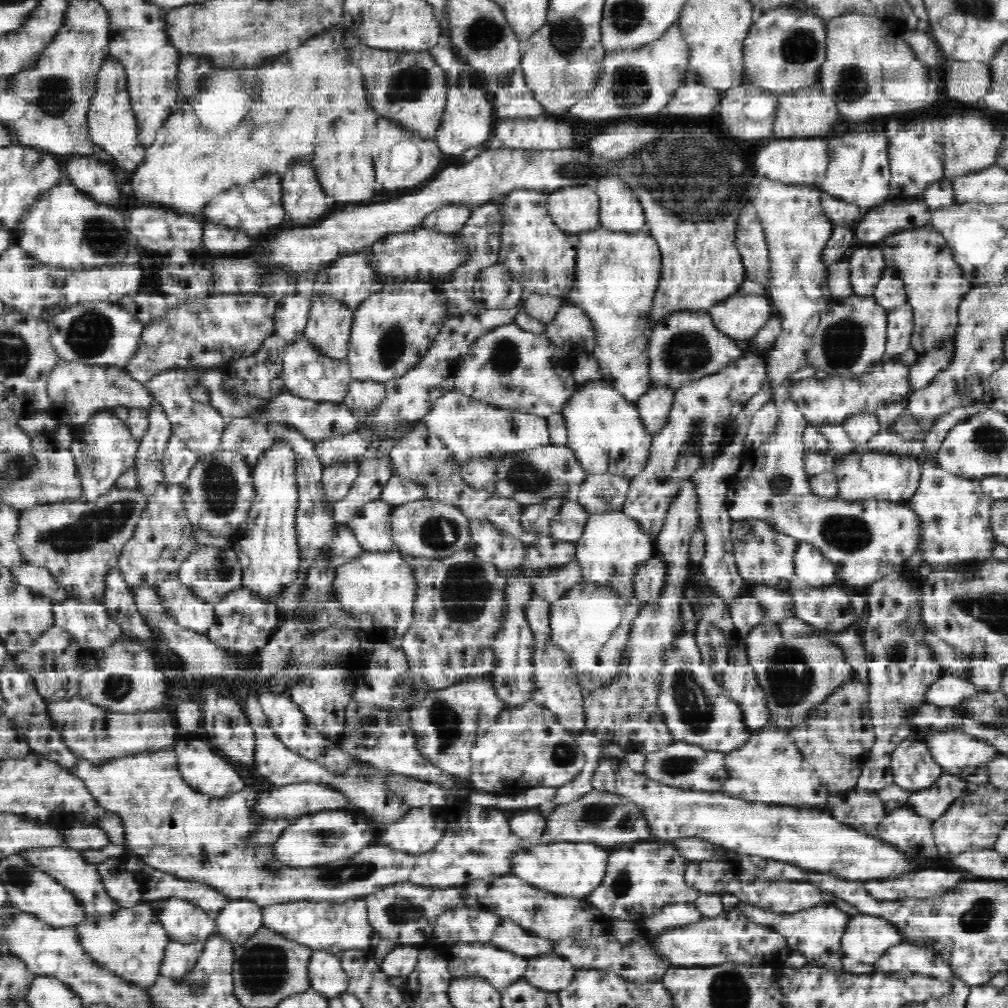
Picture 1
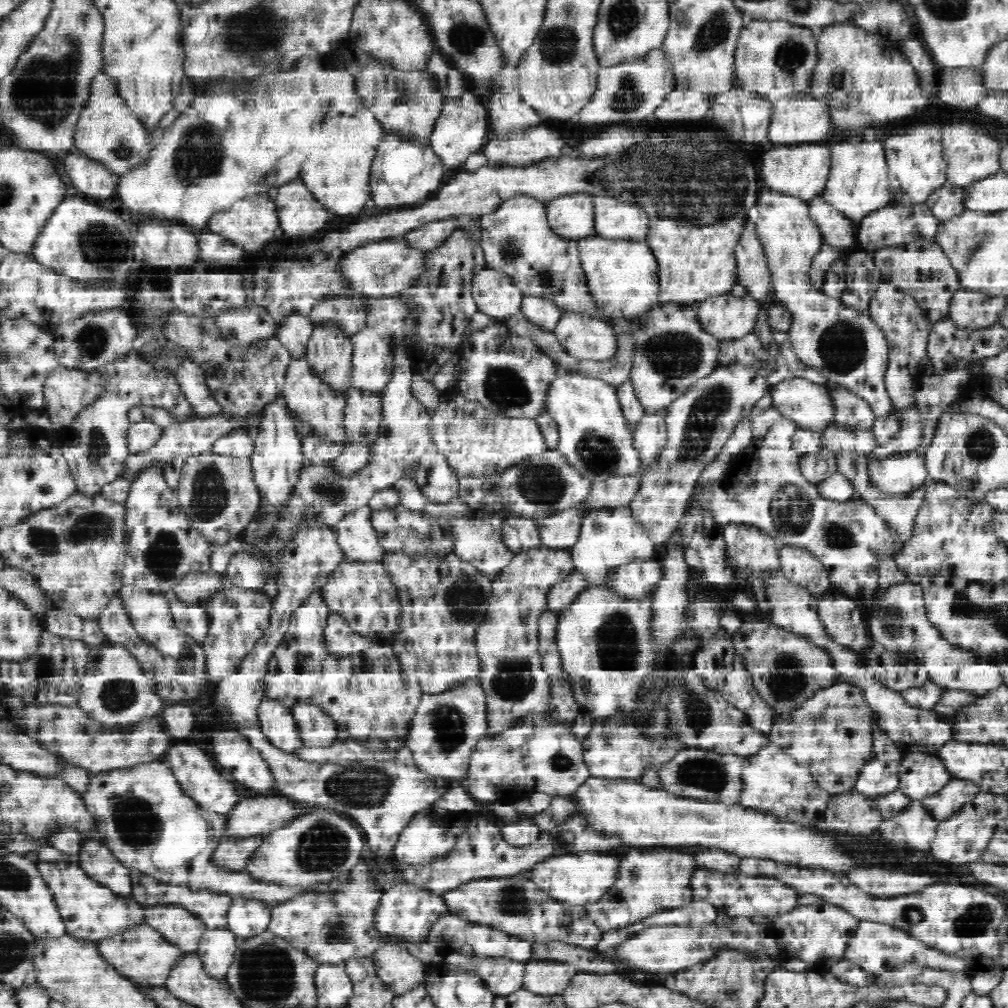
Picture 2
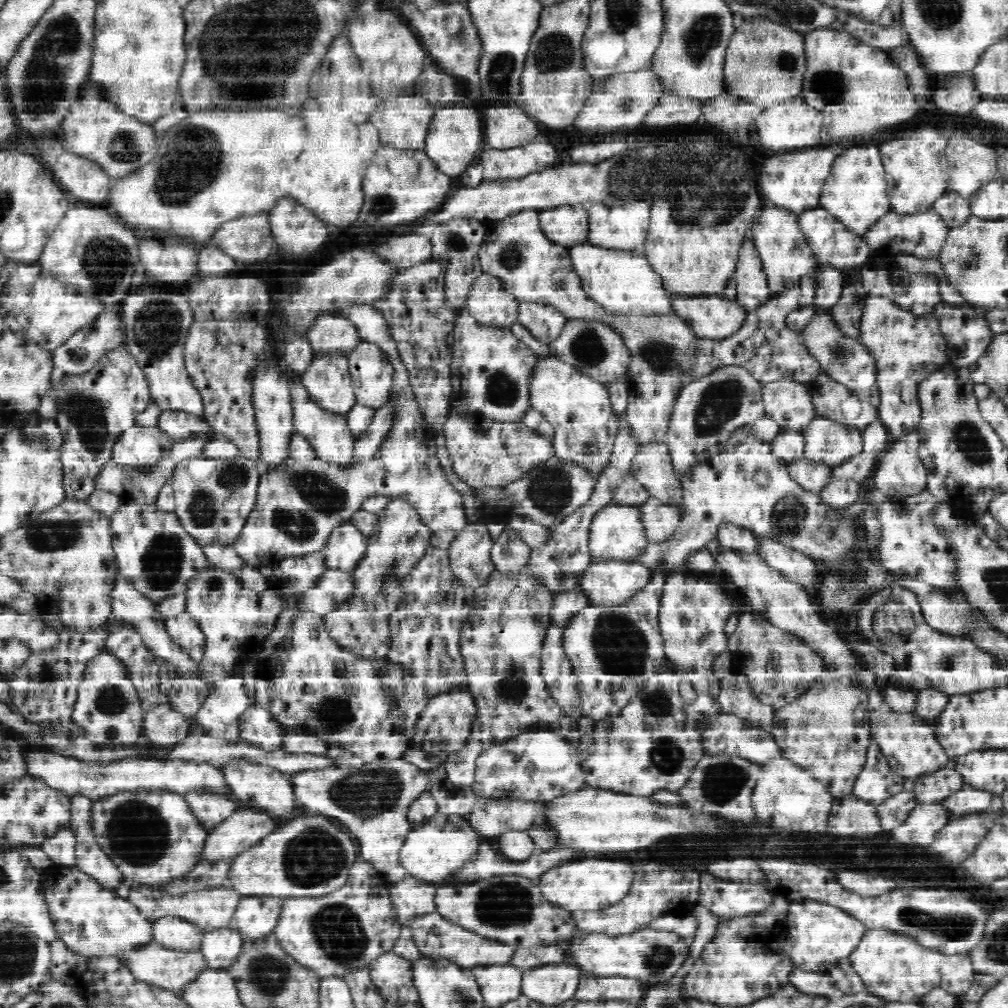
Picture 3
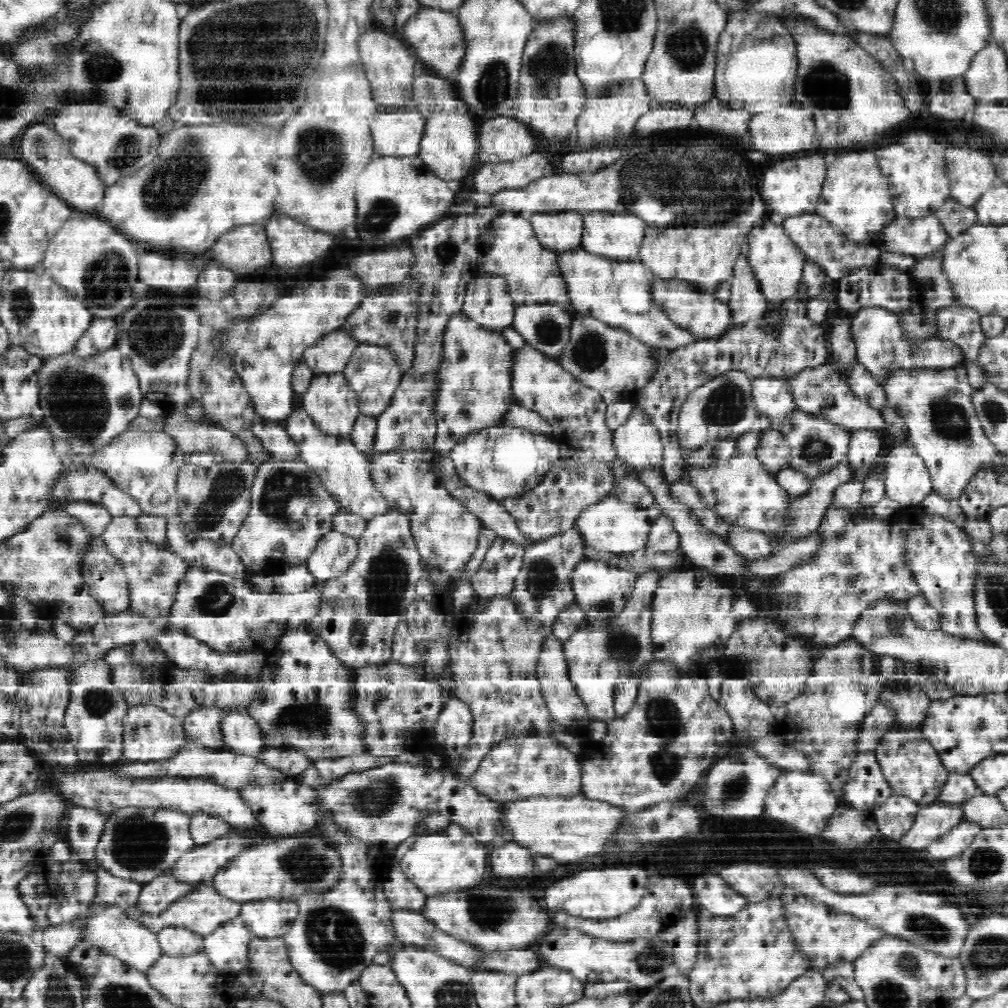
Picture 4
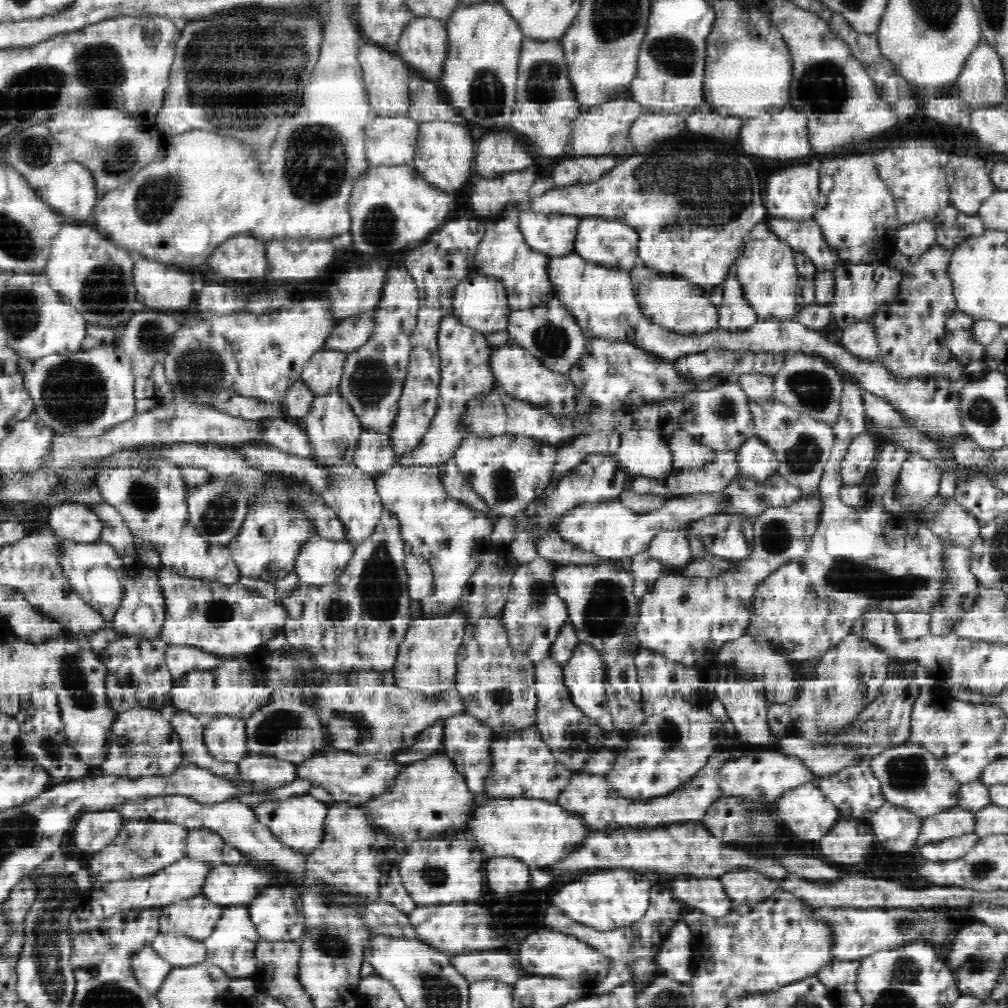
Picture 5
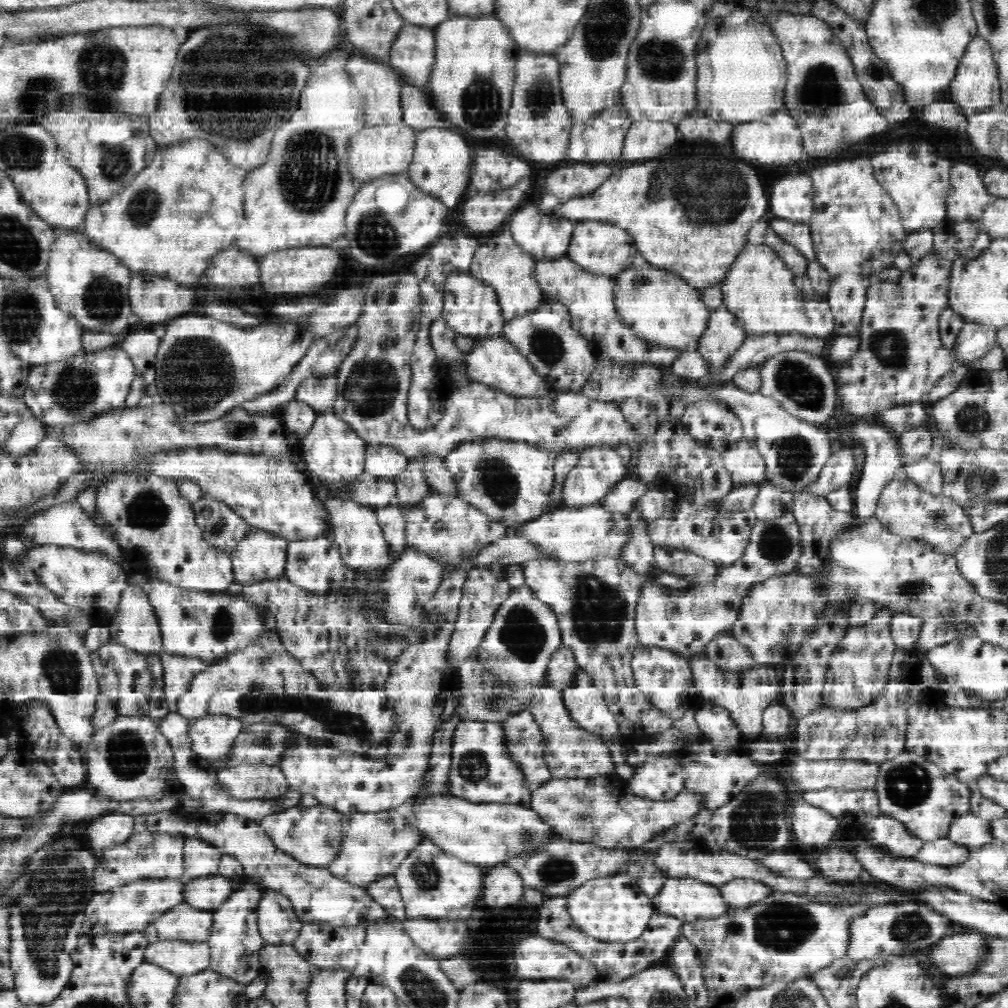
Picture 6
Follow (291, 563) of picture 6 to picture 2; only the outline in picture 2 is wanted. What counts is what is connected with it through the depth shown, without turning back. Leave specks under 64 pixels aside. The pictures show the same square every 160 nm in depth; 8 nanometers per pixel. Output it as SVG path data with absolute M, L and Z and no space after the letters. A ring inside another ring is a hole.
M369 504L360 506L335 525L346 560L384 560L388 551L380 546L378 533L373 525L373 514L374 510Z

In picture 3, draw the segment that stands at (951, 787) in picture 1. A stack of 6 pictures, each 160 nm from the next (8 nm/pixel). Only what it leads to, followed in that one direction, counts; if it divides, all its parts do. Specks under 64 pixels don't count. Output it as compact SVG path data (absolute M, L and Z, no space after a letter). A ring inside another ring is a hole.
M964 782L958 790L954 790L947 798L944 798L940 806L948 818L961 817L978 810L1003 809L1002 800L998 795Z

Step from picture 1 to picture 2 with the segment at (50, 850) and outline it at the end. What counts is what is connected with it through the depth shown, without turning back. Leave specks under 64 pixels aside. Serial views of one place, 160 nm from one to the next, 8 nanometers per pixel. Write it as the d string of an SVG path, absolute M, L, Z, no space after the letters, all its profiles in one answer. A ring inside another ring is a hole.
M39 858L35 864L37 872L49 884L55 901L59 903L59 909L67 921L67 932L76 938L104 938L105 935L126 930L128 926L132 926L132 922L140 922L140 918L144 918L142 906L138 906L134 900L120 900L121 896L115 895L109 888L92 879L76 862Z

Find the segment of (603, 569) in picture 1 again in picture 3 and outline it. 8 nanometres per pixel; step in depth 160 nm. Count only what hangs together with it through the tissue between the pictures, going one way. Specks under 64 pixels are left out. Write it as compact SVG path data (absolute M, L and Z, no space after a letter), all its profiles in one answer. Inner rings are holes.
M610 504L592 519L589 526L588 552L592 561L632 561L639 560L649 543L645 536L640 512L632 505Z

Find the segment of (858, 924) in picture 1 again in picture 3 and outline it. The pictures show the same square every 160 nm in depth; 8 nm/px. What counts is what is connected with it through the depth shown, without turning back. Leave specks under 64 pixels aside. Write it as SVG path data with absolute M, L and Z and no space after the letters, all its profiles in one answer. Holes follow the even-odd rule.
M884 928L864 930L864 936L849 954L854 970L863 978L868 992L887 1000L918 1002L924 990L940 987L947 991L968 990L975 976L973 960L967 954L946 955L920 946L914 938Z

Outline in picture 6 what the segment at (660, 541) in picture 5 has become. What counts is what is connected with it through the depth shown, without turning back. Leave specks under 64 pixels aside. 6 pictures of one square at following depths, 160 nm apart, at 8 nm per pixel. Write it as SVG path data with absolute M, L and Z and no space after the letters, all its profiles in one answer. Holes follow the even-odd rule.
M657 543L654 546L655 564L664 573L684 574L694 577L694 583L700 579L710 579L716 574L719 565L694 554L683 547Z

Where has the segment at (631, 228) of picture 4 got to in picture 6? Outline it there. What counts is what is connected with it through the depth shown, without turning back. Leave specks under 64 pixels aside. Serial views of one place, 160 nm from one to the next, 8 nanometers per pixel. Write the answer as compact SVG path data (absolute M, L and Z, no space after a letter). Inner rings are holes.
M584 220L576 223L566 256L592 274L618 277L624 270L632 267L636 252L638 250L636 250L634 238L626 230L618 228L616 224L608 224L600 220Z

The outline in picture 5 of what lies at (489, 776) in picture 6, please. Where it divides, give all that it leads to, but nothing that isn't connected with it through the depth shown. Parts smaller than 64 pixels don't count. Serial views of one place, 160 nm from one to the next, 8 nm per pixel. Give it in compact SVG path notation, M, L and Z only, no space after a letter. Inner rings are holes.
M457 711L456 714L448 716L442 720L442 730L444 730L443 750L445 756L454 764L456 770L467 779L468 786L482 795L484 788L484 776L489 774L489 752L494 739L480 720L474 718L465 711Z

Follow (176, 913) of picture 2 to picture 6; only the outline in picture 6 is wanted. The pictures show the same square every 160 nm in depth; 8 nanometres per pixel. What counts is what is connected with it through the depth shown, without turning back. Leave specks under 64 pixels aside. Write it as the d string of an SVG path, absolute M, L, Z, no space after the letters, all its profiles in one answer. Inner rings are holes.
M164 938L148 945L145 958L179 977L209 967L209 944Z

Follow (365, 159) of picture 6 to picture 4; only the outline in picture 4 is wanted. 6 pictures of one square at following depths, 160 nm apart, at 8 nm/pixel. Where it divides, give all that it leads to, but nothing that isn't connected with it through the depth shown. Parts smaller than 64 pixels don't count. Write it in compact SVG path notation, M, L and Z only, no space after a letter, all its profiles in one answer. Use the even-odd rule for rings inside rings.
M412 104L379 110L369 121L375 154L404 157L418 155L427 119Z

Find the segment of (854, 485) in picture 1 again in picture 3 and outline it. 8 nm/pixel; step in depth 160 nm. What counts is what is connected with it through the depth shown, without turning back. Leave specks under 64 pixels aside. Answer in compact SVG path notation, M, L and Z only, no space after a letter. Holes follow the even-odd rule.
M914 426L906 436L897 439L897 443L894 443L892 448L889 451L886 450L879 458L874 474L874 485L886 492L894 493L896 496L898 494L914 495L926 489L926 469L919 457L919 442L920 430L918 426Z

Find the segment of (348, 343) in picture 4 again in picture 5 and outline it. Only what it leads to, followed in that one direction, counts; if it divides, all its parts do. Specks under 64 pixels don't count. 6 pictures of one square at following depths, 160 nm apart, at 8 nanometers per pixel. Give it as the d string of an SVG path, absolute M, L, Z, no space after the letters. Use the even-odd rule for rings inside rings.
M328 346L321 347L312 354L304 365L301 378L310 386L315 396L338 388L348 355L346 350L332 350Z

